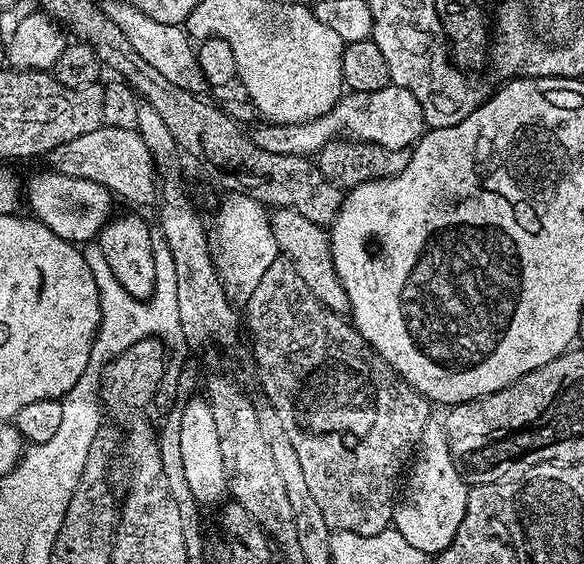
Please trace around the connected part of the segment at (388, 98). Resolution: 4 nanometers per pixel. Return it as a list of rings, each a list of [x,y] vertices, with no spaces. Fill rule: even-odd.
[[[390,82],[385,89],[374,93],[352,92],[342,95],[327,114],[302,124],[276,124],[265,122],[262,128],[251,132],[256,148],[271,150],[271,154],[291,154],[312,157],[335,138],[359,140],[363,144],[378,144],[390,150],[405,150],[417,143],[427,131],[423,106],[411,90],[403,90]]]

